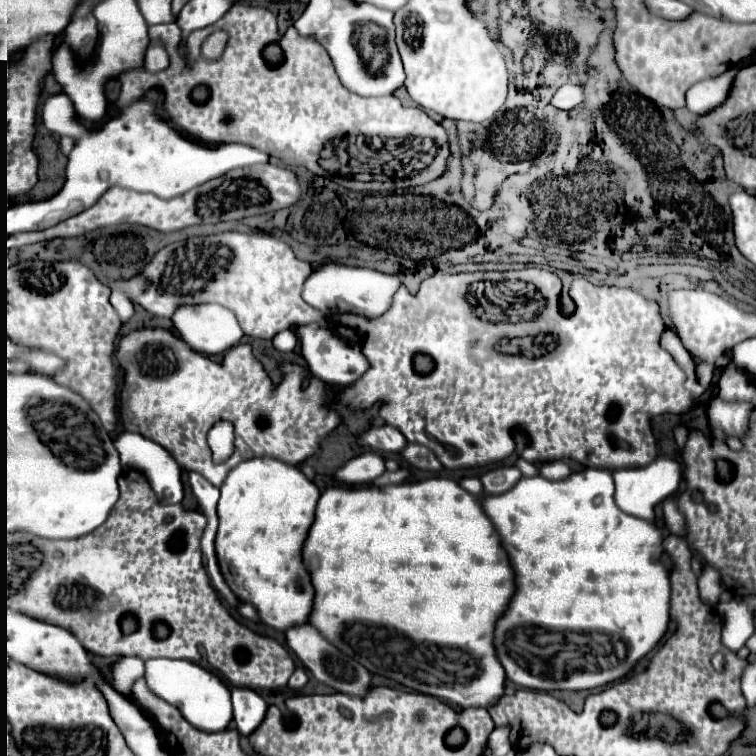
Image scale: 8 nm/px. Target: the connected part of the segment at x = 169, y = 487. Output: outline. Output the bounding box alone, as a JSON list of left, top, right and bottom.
[115,432,183,504]

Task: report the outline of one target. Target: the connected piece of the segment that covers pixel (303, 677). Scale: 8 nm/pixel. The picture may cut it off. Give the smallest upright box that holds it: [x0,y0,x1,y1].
[289,666,307,690]

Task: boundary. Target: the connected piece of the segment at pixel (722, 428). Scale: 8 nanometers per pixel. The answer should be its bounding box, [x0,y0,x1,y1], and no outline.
[709,398,753,438]

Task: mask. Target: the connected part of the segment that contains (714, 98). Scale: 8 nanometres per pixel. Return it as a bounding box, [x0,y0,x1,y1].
[686,64,743,116]

